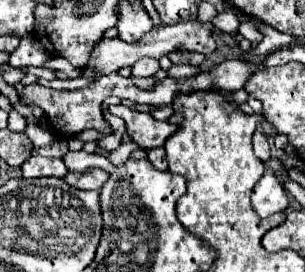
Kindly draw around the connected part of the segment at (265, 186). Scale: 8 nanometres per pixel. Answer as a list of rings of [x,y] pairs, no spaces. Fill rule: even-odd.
[[[266,172],[254,186],[252,206],[262,218],[266,218],[268,214],[284,212],[288,208],[288,192],[272,172]]]

